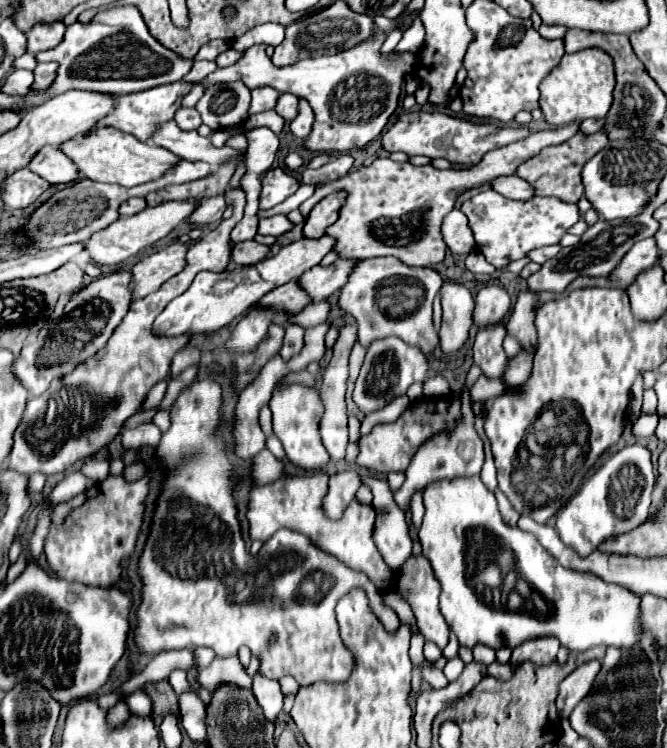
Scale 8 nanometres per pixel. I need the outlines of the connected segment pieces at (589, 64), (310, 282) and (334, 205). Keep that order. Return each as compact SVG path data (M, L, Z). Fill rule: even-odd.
M598 48L580 50L576 54L566 54L560 62L560 68L544 80L540 86L540 110L544 120L554 126L566 126L570 122L582 122L586 118L604 118L612 104L614 90L614 62L612 58Z
M336 260L330 266L314 266L304 276L298 278L298 286L310 296L312 304L330 298L348 282L348 272L352 272L356 260Z
M334 192L328 194L326 198L322 198L310 212L306 224L304 224L304 236L308 238L316 238L324 234L324 228L328 228L328 224L336 222L336 216L342 208L342 204L346 202L346 192Z

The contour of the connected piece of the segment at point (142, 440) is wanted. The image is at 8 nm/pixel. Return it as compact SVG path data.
M150 422L150 424L140 424L134 430L124 430L122 432L122 446L124 448L140 448L140 446L158 446L160 442L160 430Z

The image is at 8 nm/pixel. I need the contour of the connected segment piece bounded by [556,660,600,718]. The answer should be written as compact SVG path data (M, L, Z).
M592 660L592 662L578 666L572 674L564 678L564 682L560 684L560 696L556 700L556 706L560 706L558 710L562 718L568 718L574 706L590 692L598 672L600 672L600 662Z

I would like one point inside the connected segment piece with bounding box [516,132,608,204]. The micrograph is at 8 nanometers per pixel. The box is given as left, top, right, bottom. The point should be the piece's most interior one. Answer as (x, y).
(555, 171)

